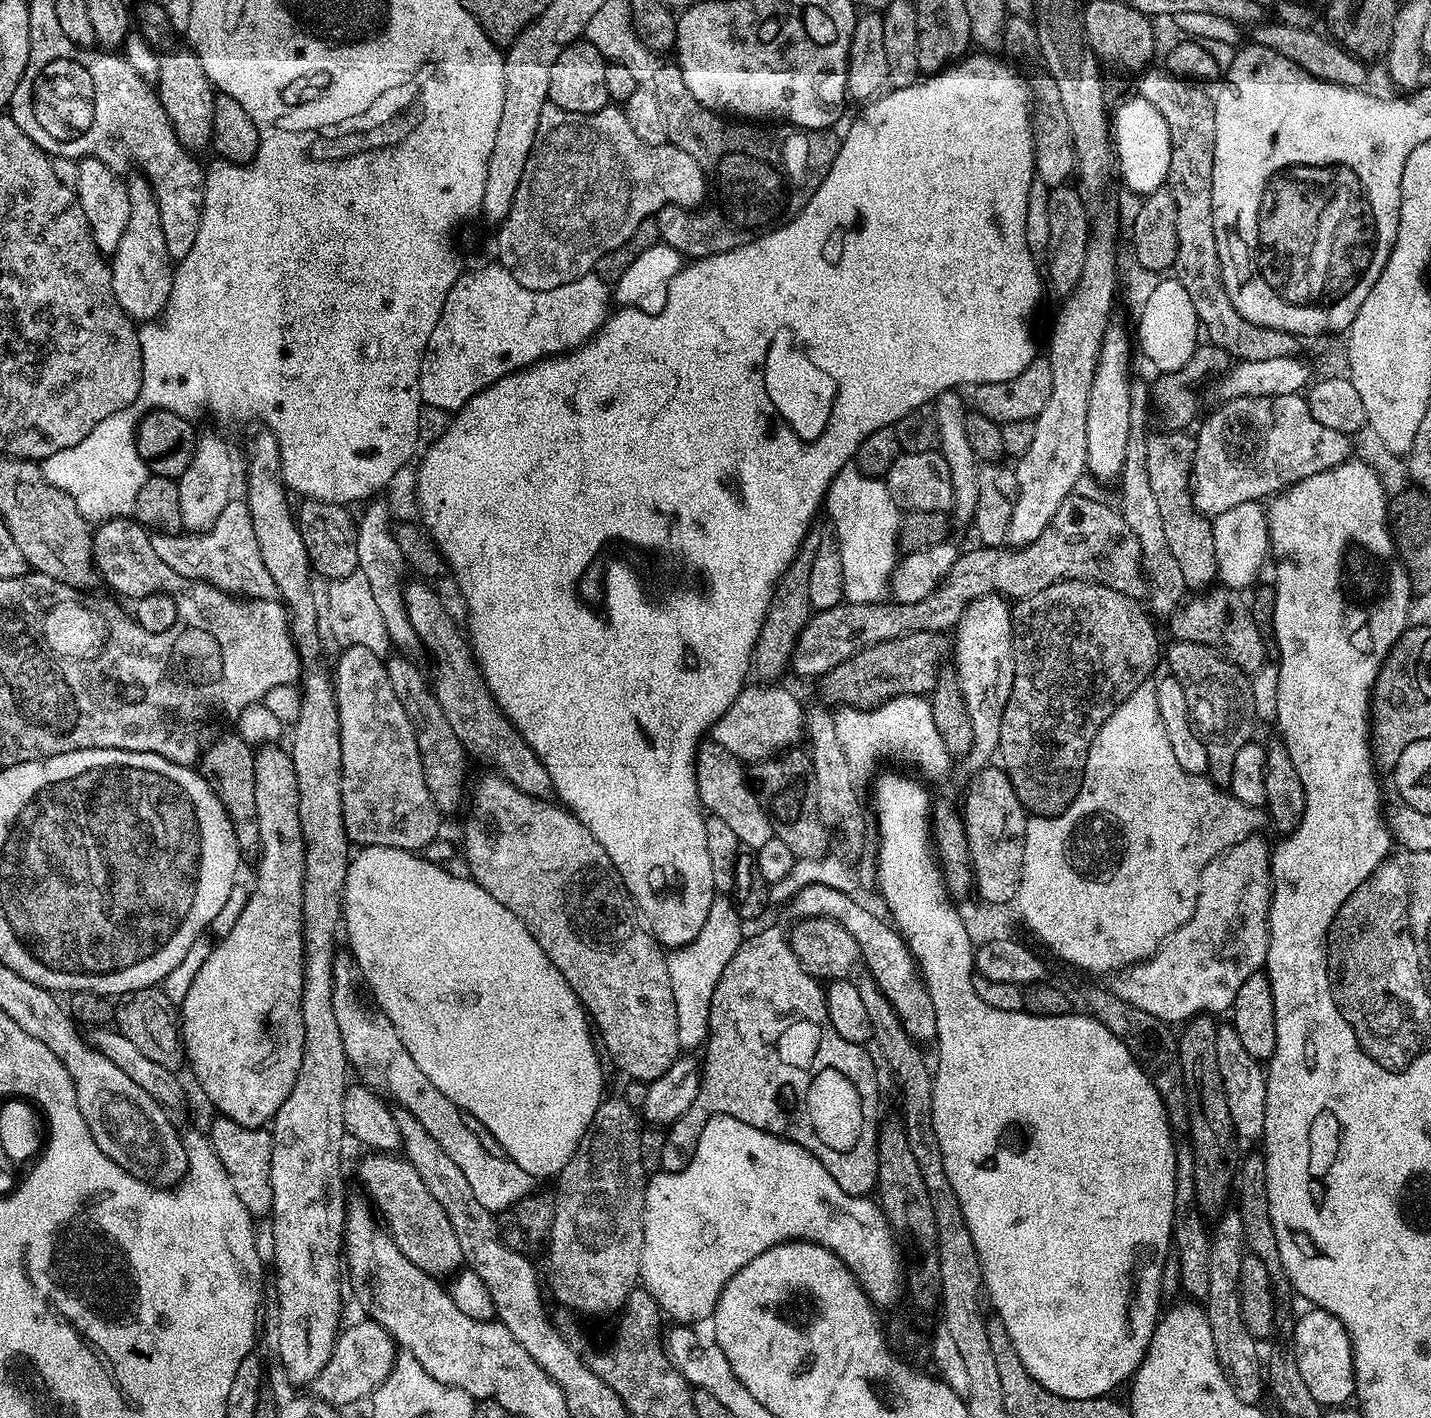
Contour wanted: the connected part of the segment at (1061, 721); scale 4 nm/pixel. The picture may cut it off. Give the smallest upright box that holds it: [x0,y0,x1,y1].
[995,578,1154,818]

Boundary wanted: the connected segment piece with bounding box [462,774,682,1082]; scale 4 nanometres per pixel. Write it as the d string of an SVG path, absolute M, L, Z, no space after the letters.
M499 774L488 775L492 776L484 776L477 782L476 804L469 806L468 817L464 820L462 857L469 864L469 877L482 890L486 890L486 894L490 894L490 898L495 898L498 902L502 902L502 906L509 908L520 919L522 926L526 926L526 930L530 930L530 934L534 934L534 942L538 942L538 946L542 946L546 958L550 958L550 962L554 962L554 966L558 966L558 970L566 978L566 982L572 987L576 996L588 1001L595 998L596 992L600 995L600 1004L604 1008L596 1008L593 1012L591 1009L590 1020L598 1033L599 1043L606 1056L606 1051L608 1051L609 1058L632 1080L644 1080L643 1082L657 1080L675 1062L682 1050L678 1042L678 1018L674 1006L674 990L670 986L668 957L665 949L638 919L632 895L626 890L614 862L610 862L610 854L606 854L606 850L602 850L598 838L594 838L594 834L590 834L590 830L586 830L586 826L582 826L579 818L551 799L524 794L522 790L518 790L518 786L514 786Z

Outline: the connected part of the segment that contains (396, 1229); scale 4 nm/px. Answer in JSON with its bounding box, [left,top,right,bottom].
[360,1152,464,1278]

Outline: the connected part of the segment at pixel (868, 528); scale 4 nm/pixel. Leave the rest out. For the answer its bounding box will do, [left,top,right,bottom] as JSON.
[827,470,894,581]

